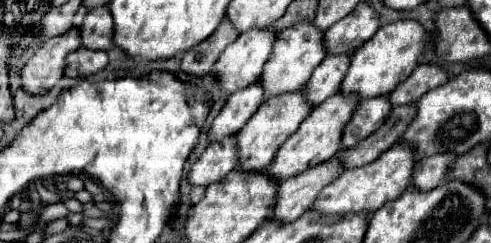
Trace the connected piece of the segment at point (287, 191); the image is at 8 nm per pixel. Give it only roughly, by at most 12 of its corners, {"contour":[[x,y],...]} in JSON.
{"contour":[[340,156],[282,180],[272,218],[296,220],[336,180]]}

